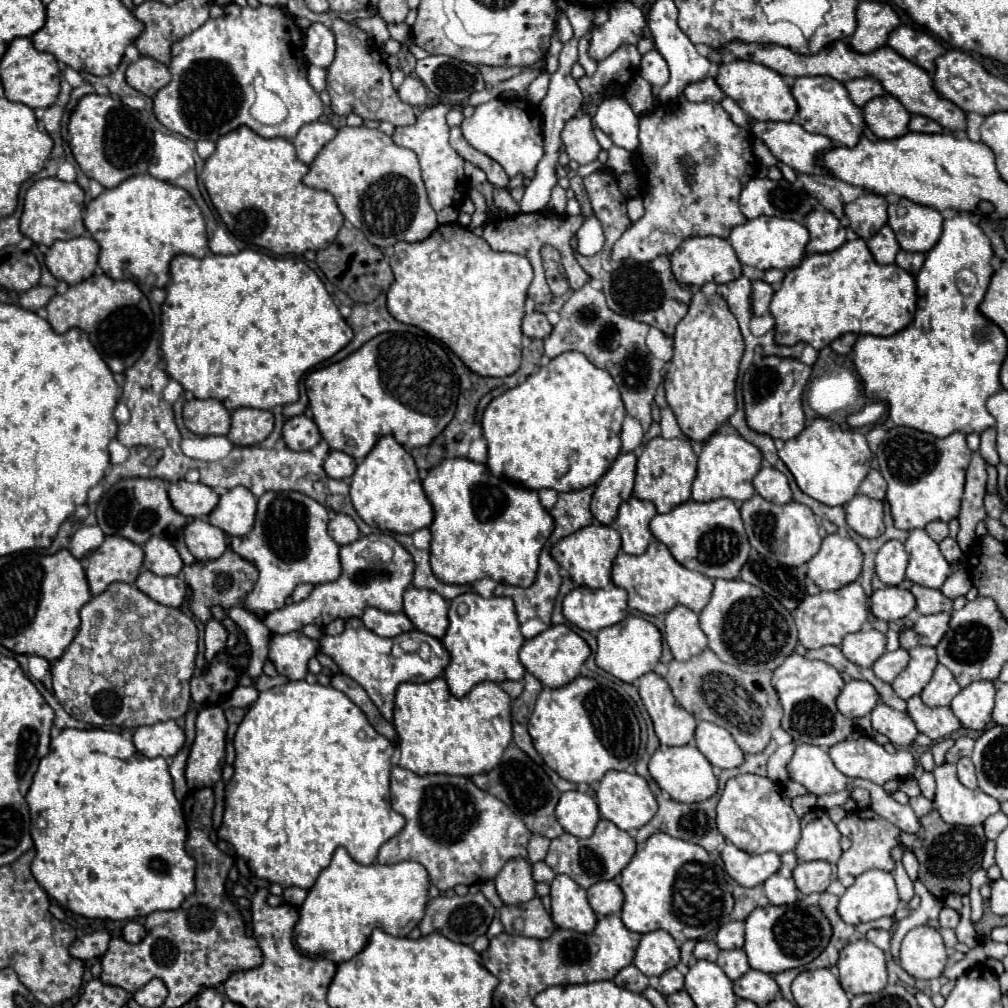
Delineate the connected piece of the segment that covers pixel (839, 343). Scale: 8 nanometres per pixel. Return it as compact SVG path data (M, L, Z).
M844 334L844 336L840 336L832 342L832 350L838 352L838 354L850 354L856 338L858 338L856 334Z

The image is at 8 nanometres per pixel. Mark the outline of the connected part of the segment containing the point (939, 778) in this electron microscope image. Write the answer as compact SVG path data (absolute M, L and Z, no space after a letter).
M942 764L934 768L936 776L936 796L934 806L938 808L942 820L948 824L974 826L982 824L988 816L1000 810L998 800L984 794L982 790L970 790L960 784L956 776L956 764Z

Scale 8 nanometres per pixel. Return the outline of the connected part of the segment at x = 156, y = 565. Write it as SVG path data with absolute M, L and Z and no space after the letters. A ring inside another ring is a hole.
M152 536L144 544L144 554L144 568L154 572L156 576L176 576L184 566L176 548L168 540L158 536Z

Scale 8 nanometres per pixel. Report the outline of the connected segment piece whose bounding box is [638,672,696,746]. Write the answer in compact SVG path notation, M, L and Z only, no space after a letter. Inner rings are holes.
M648 672L638 682L638 692L642 696L644 708L654 722L660 744L684 746L692 742L696 718L674 700L666 680L656 672Z

